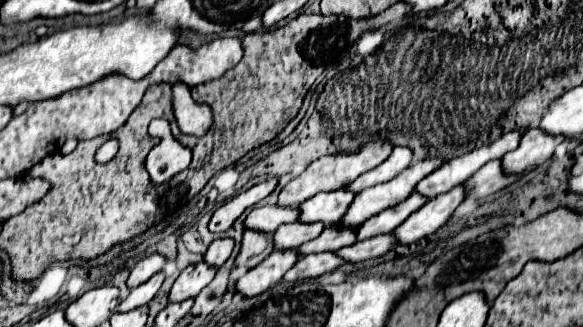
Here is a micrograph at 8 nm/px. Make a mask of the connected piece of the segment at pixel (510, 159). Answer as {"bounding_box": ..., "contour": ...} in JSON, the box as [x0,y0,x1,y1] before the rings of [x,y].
{"bounding_box":[503,127,567,173],"contour":[[[533,127],[531,131],[527,131],[519,143],[519,147],[511,153],[507,153],[503,157],[503,169],[505,173],[519,173],[519,171],[525,171],[527,167],[529,169],[535,169],[537,165],[545,163],[555,147],[559,143],[563,143],[567,137],[563,135],[549,135],[545,133],[543,129],[539,127]]]}

